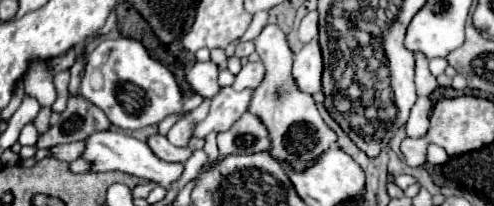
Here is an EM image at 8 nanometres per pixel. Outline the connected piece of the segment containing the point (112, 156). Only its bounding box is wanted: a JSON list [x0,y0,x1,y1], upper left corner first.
[82,131,182,189]

